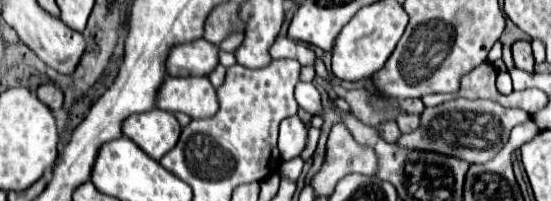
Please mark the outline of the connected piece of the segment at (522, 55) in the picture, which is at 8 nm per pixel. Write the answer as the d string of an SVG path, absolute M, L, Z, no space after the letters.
M518 41L512 45L512 57L514 57L514 67L522 69L526 73L534 71L534 57L532 57L532 47L528 41Z

